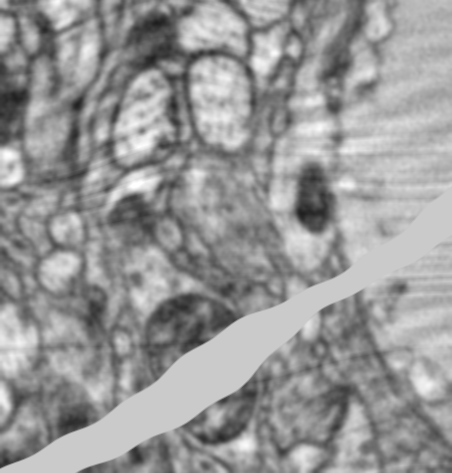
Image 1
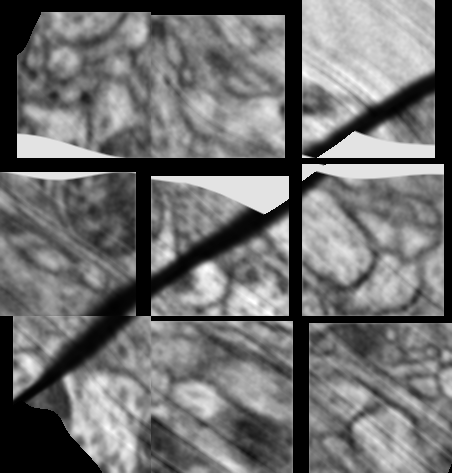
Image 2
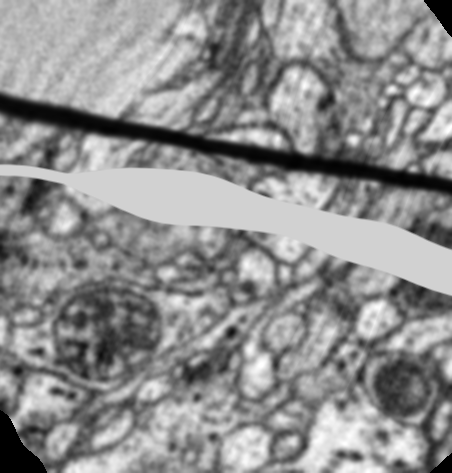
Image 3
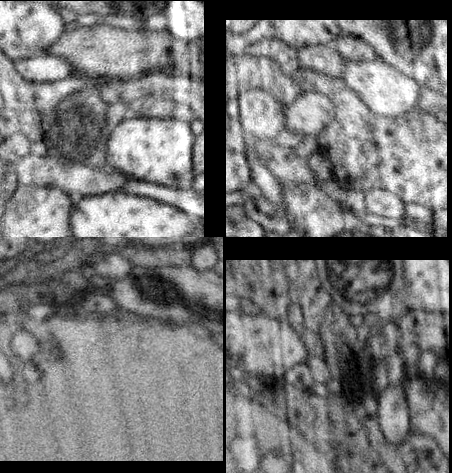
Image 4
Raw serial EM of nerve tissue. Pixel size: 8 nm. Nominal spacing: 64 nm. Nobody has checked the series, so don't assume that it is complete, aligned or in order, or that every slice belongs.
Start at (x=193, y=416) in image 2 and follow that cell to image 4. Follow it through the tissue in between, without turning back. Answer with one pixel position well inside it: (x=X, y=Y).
(x=187, y=16)

